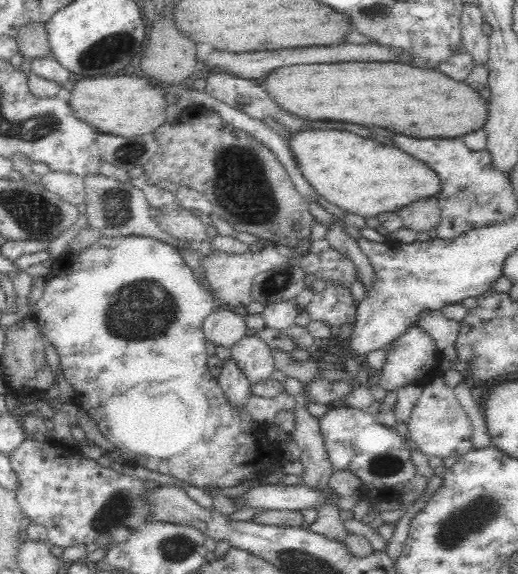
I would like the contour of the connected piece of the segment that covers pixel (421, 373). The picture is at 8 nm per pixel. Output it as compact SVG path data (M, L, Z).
M412 326L400 340L391 343L387 360L380 374L379 386L387 390L398 390L407 383L418 383L422 387L442 377L443 374L436 369L436 361L440 358L434 341L423 330Z

